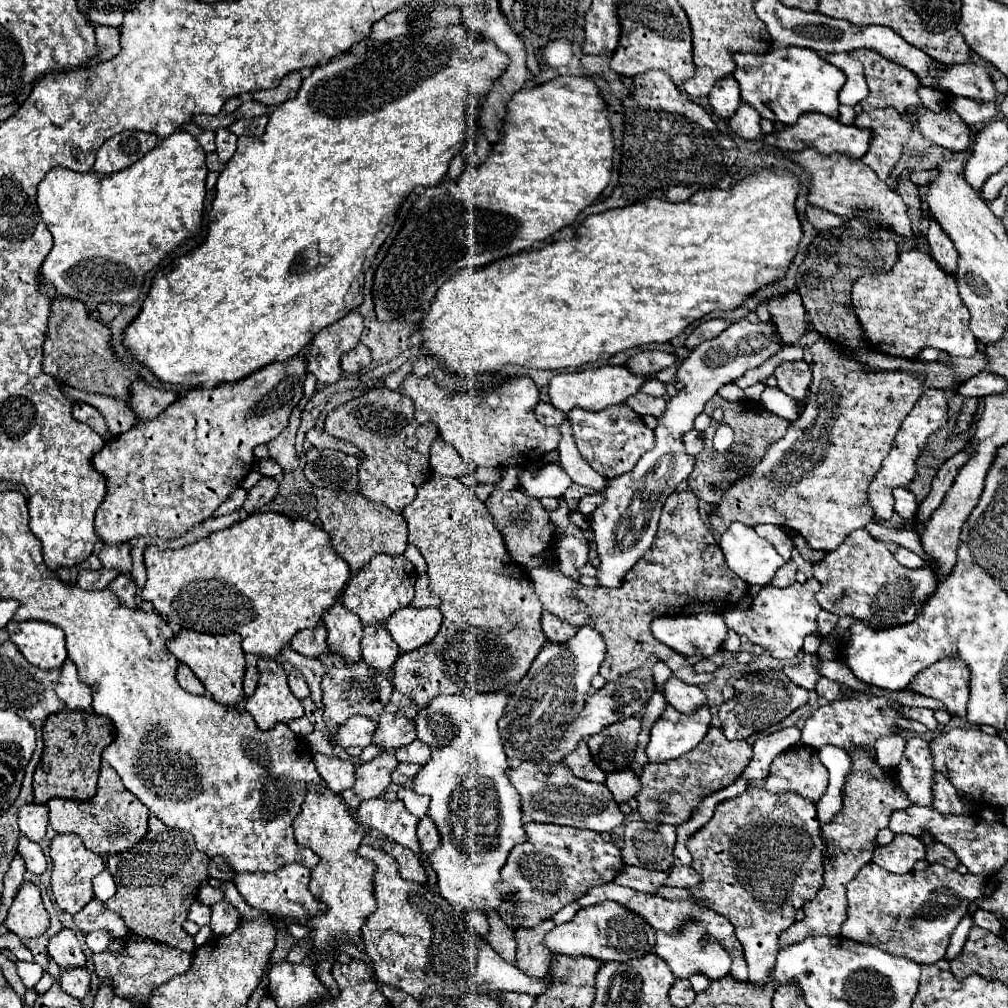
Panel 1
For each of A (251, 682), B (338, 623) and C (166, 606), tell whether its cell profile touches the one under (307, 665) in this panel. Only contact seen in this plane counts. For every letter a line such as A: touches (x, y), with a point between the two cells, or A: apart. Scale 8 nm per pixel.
A: apart
B: apart
C: touches (281, 649)

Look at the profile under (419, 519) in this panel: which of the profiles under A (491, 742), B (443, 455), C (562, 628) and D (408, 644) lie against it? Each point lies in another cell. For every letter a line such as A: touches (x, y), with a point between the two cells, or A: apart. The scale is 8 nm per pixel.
A: touches (458, 693)
B: touches (446, 476)
C: touches (542, 627)
D: touches (432, 639)

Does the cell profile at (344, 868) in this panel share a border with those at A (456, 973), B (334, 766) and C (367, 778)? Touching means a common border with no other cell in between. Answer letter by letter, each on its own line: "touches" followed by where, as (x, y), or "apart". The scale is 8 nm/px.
A: touches (372, 886)
B: touches (331, 790)
C: touches (347, 804)

